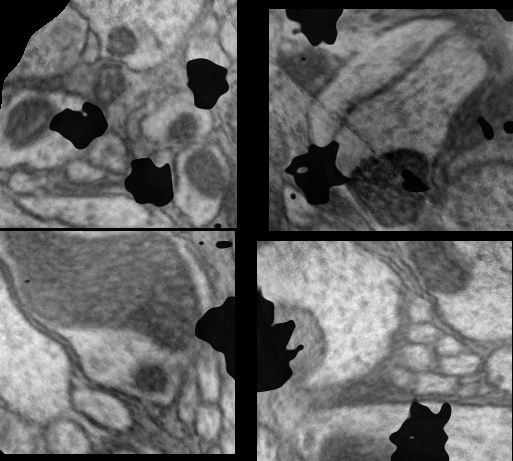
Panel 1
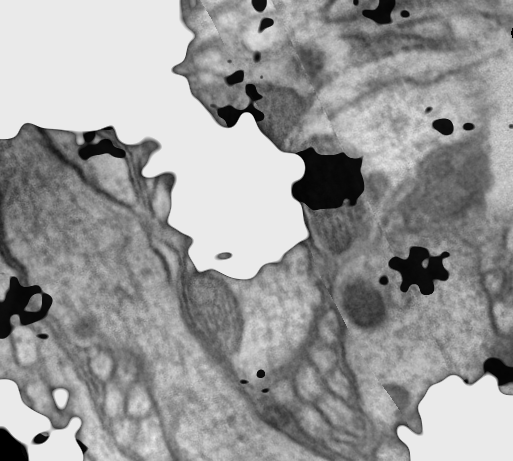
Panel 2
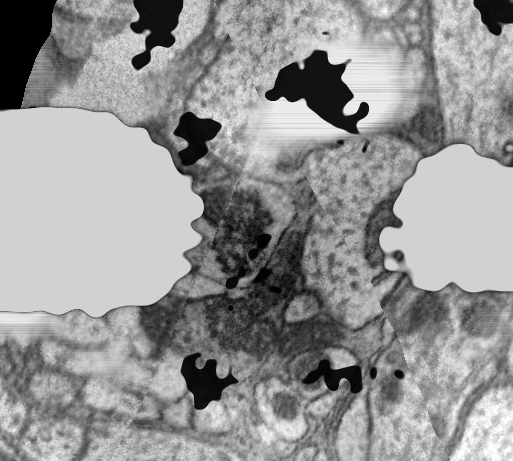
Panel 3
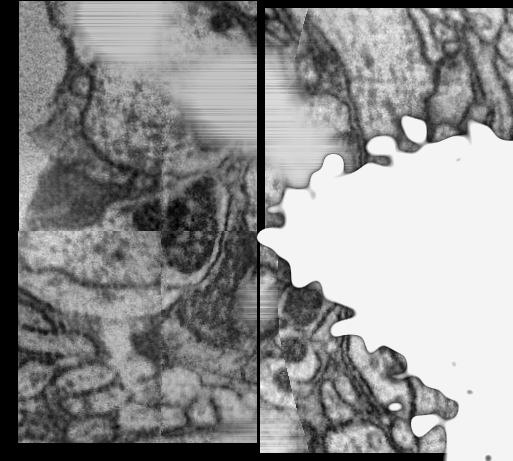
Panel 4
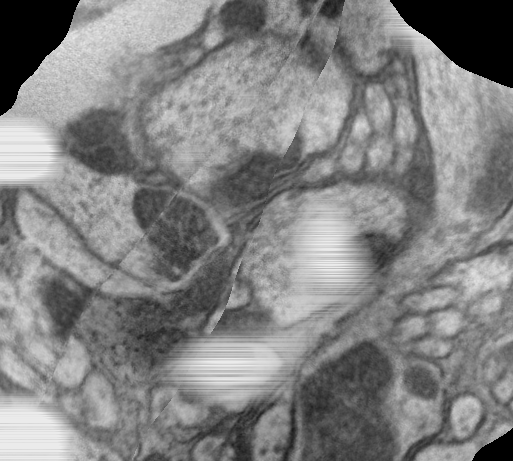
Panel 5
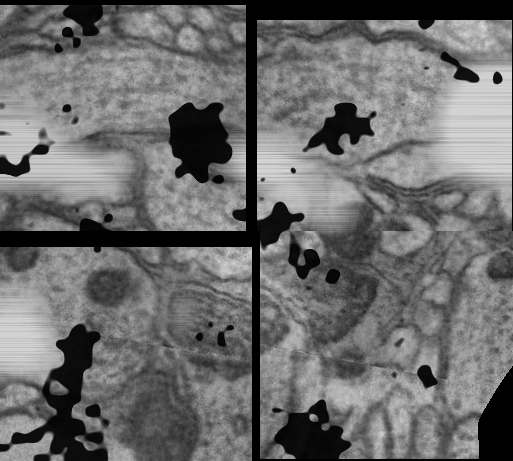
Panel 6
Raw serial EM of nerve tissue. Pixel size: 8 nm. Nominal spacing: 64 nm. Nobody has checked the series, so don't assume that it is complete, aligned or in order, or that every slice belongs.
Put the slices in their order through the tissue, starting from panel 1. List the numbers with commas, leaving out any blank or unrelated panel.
1, 5, 3, 4, 2, 6

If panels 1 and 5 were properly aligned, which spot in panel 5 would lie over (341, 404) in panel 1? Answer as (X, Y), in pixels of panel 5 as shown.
(433, 201)

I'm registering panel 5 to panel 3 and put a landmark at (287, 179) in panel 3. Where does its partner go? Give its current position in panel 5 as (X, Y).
(229, 204)

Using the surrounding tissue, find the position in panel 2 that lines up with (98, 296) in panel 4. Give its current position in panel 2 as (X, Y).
(378, 79)

